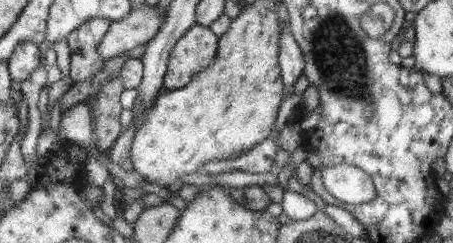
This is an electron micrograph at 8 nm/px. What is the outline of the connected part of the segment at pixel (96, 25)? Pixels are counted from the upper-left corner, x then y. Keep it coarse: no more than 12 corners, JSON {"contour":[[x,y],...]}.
{"contour":[[96,17],[67,37],[70,78],[77,83],[104,67],[98,45],[111,20]]}

